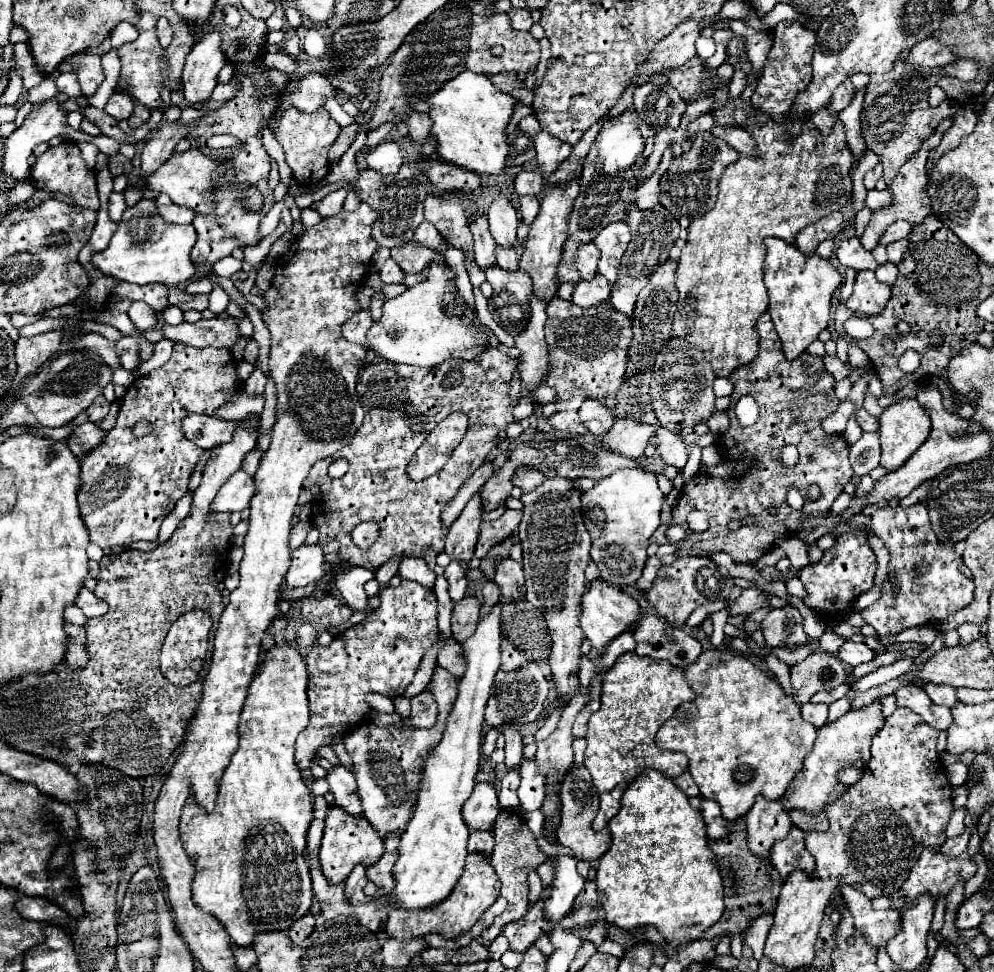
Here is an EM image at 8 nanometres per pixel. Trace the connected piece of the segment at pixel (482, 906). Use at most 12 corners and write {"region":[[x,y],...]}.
{"region":[[471,851],[447,899],[423,911],[391,909],[395,939],[455,939],[499,897],[485,853]]}

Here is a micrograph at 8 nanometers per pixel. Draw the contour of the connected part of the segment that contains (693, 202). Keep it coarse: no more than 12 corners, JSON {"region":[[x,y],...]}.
{"region":[[709,131],[673,157],[659,201],[681,227],[713,207],[739,153]]}

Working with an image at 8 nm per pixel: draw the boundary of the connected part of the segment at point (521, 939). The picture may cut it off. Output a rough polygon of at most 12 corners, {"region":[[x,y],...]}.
{"region":[[543,899],[527,909],[527,915],[503,927],[513,951],[525,951],[537,937],[549,933]]}

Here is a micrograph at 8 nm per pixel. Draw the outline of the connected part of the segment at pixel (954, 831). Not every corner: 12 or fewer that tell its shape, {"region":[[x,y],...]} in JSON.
{"region":[[955,809],[947,823],[947,837],[963,833],[965,809]]}

